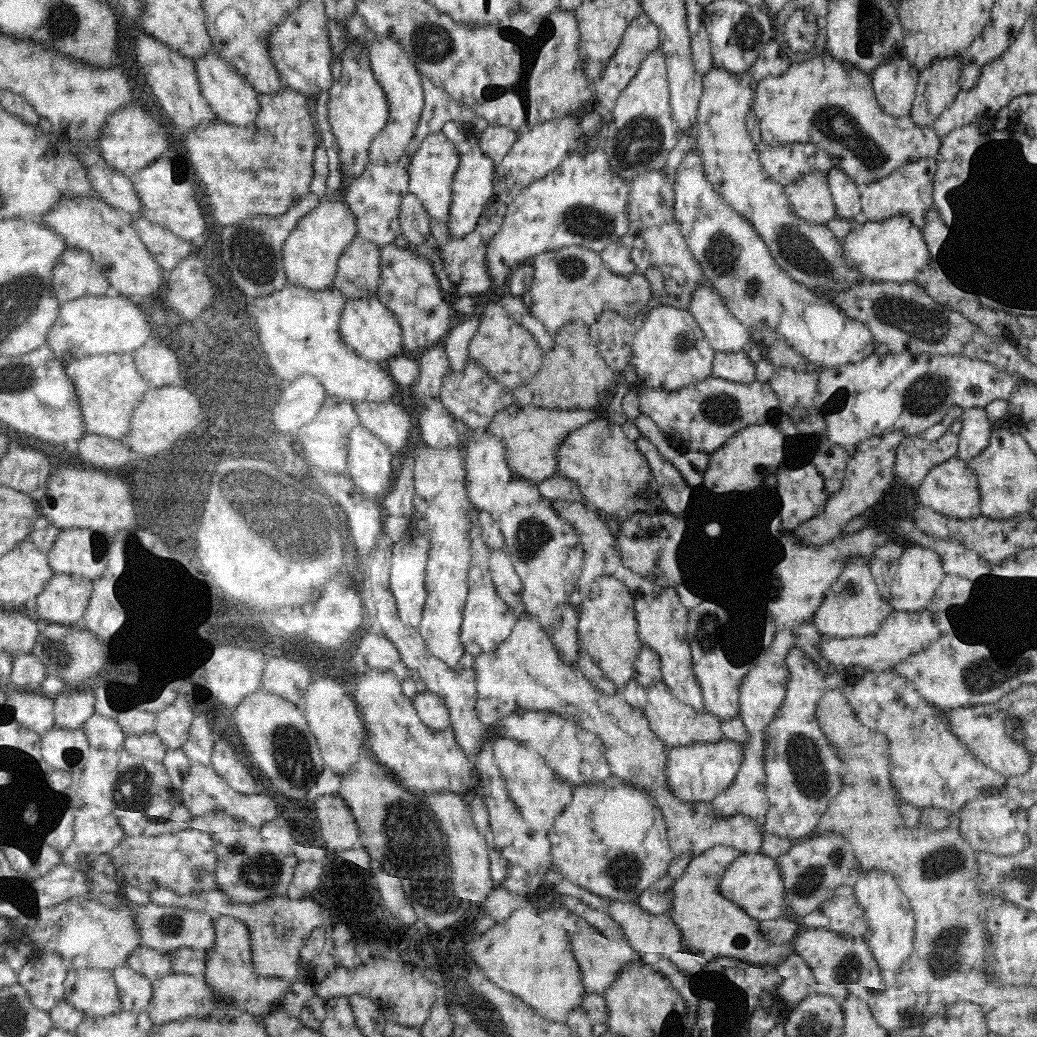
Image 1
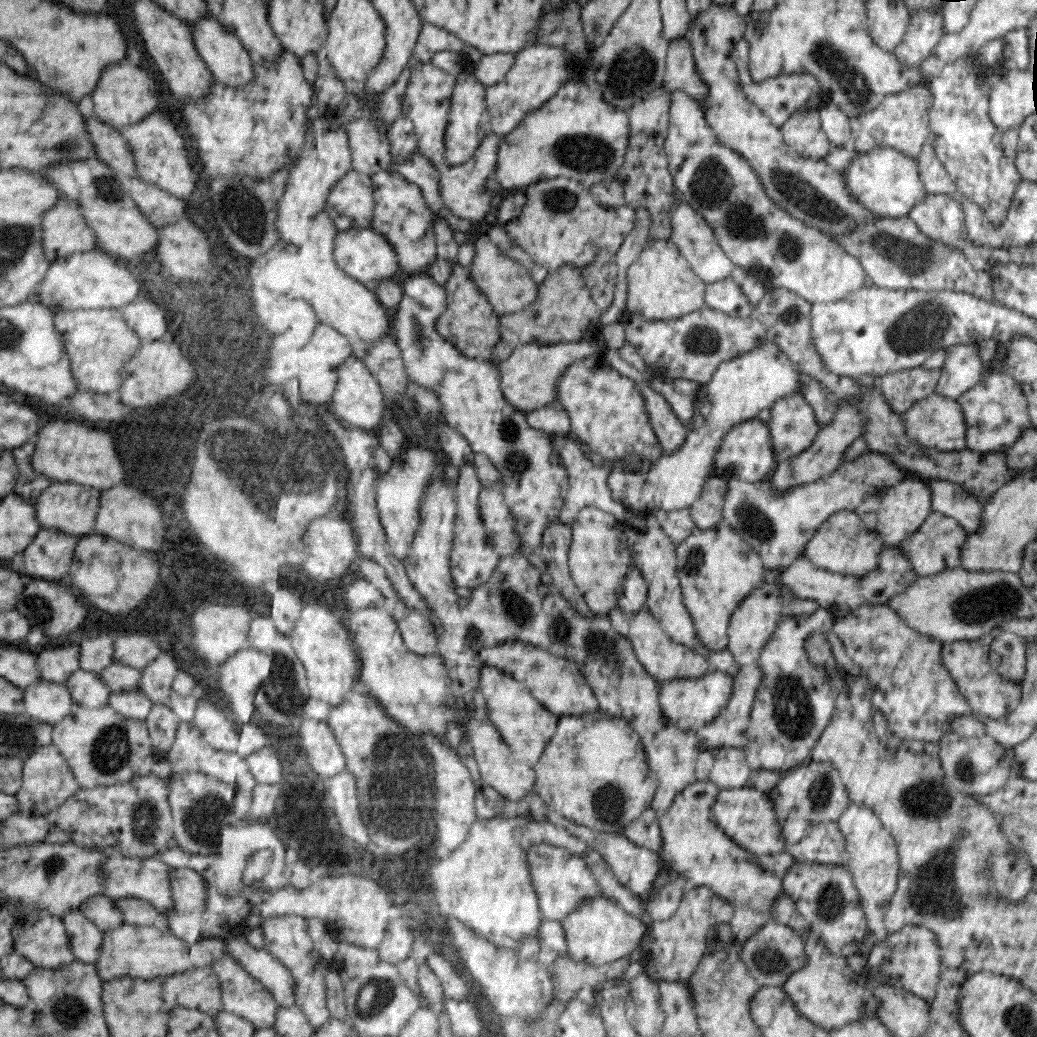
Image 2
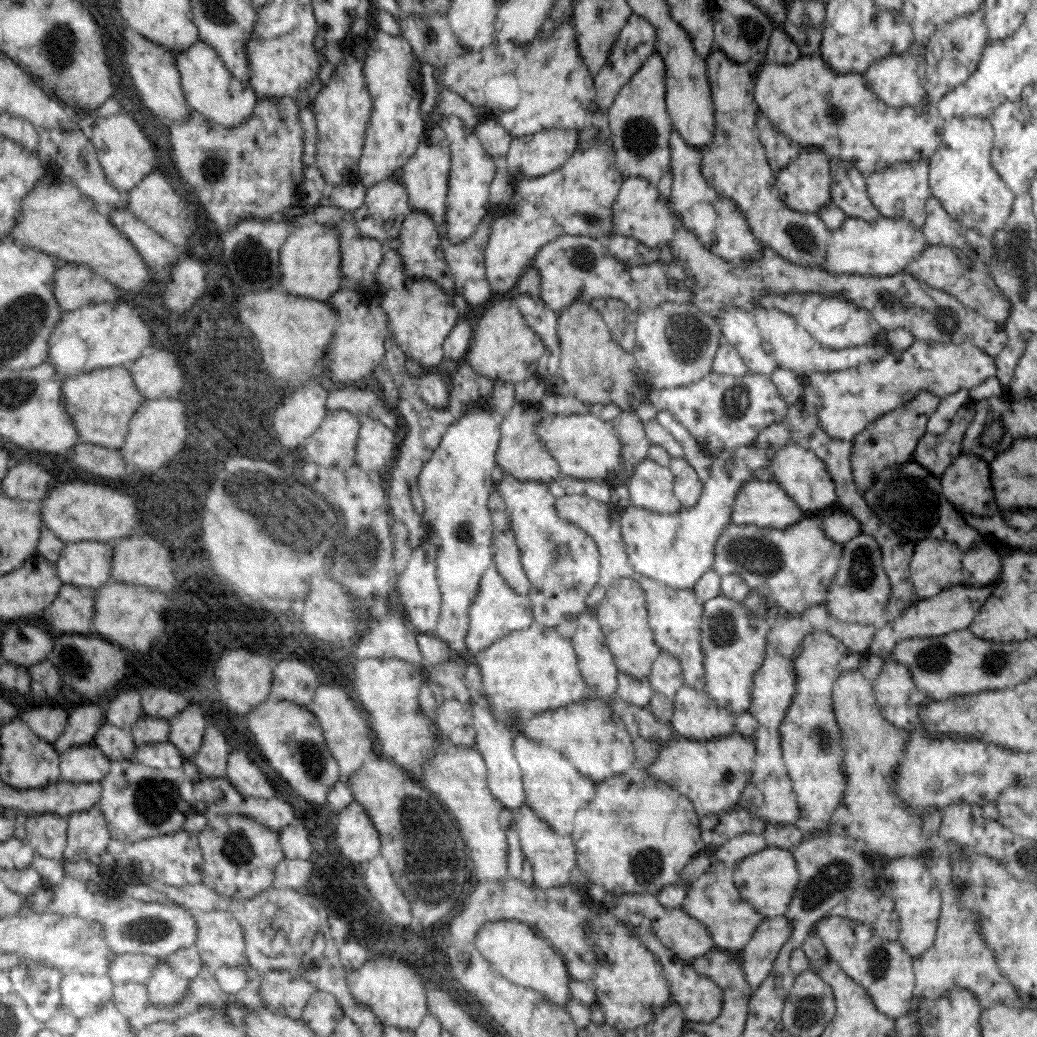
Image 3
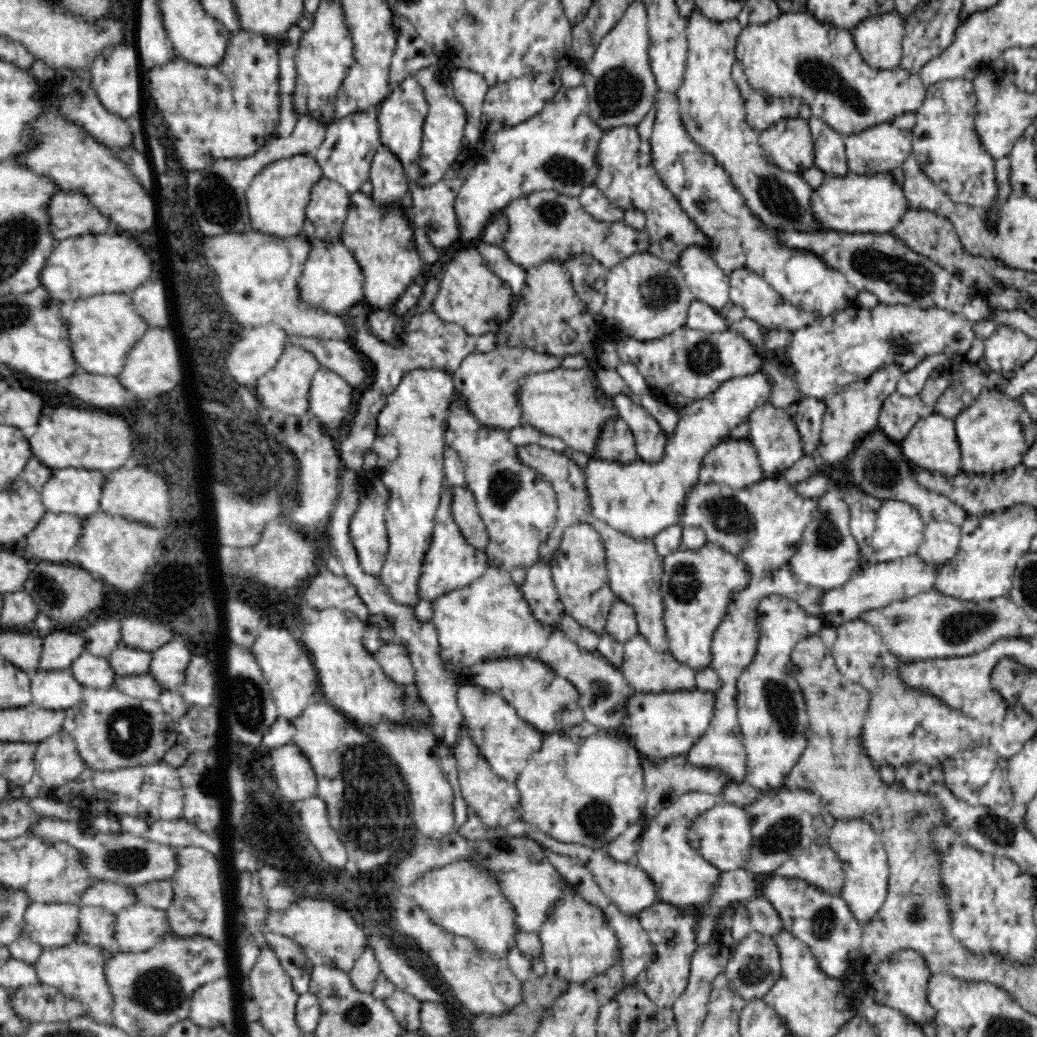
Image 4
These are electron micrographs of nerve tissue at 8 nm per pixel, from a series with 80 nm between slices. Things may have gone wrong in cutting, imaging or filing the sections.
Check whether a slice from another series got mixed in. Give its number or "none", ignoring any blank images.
none

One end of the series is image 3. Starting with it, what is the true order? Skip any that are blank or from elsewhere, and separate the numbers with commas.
3, 4, 1, 2

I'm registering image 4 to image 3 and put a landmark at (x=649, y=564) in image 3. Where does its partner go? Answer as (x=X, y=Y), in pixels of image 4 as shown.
(x=606, y=517)

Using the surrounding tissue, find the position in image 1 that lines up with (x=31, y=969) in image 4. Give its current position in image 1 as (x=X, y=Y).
(x=69, y=1036)

